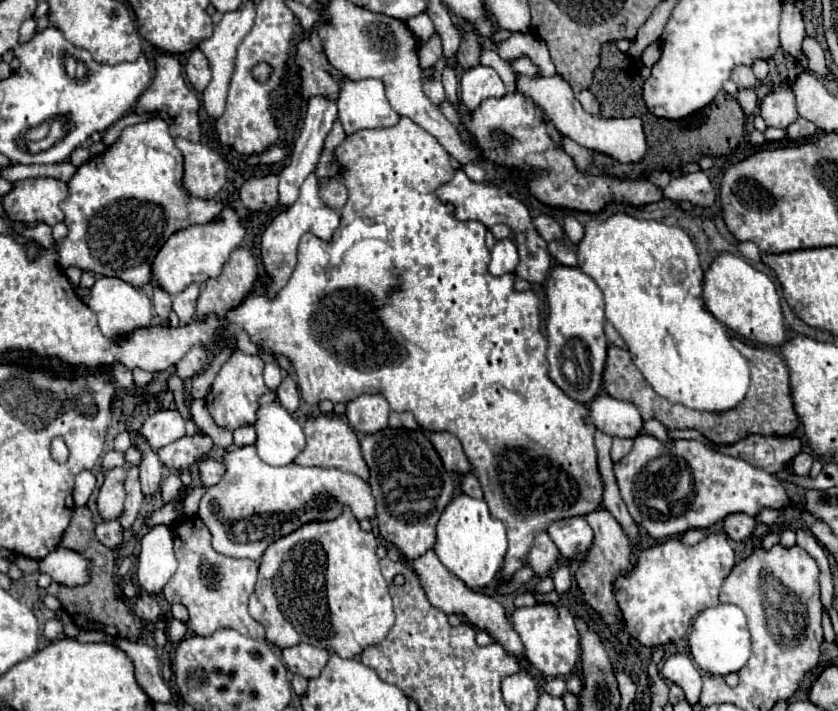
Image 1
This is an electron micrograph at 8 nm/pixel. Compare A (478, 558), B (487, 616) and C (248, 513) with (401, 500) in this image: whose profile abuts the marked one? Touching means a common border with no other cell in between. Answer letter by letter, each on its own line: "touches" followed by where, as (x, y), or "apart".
A: touches (439, 520)
B: touches (421, 555)
C: touches (374, 499)

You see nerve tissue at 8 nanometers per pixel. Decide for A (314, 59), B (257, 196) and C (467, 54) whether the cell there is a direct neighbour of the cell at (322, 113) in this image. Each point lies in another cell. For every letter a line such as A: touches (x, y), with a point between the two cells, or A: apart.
A: touches (323, 94)
B: touches (278, 189)
C: apart

